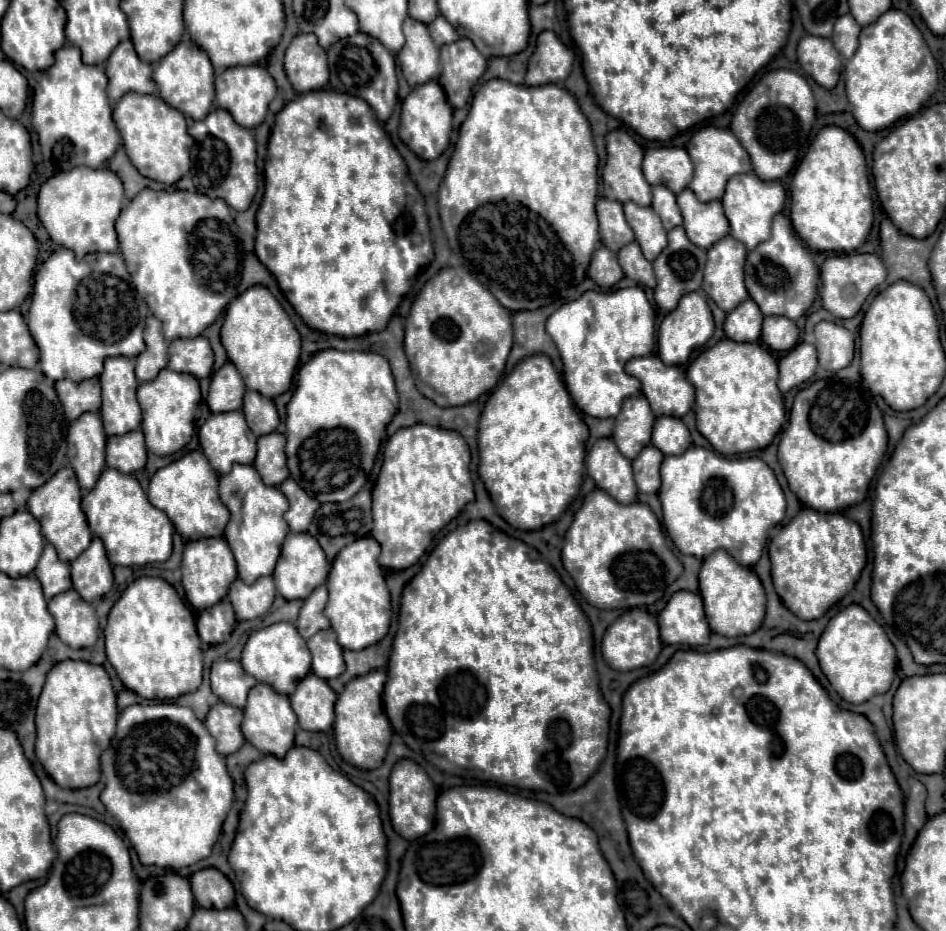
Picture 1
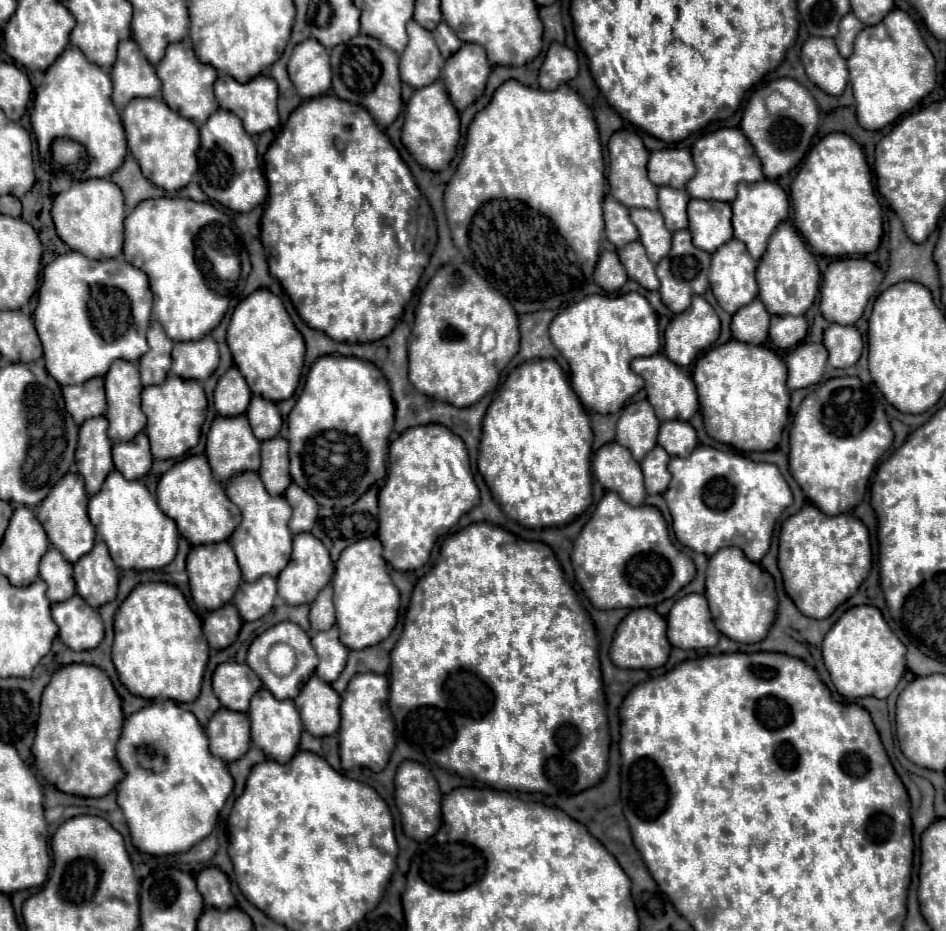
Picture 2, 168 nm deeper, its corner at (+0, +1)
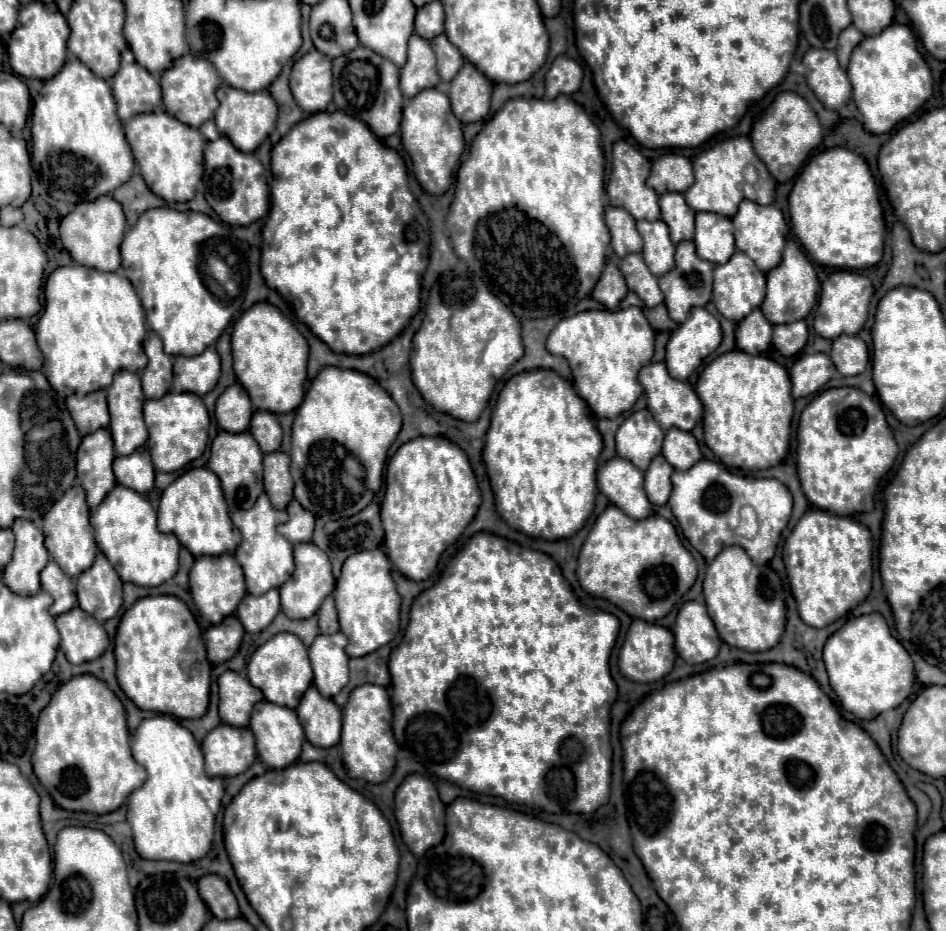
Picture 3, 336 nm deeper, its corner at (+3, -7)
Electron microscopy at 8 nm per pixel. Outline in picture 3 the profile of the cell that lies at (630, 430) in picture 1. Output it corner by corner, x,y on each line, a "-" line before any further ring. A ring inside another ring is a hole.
648,409
634,411
616,431
616,453
640,471
648,469
648,463
660,453
664,431

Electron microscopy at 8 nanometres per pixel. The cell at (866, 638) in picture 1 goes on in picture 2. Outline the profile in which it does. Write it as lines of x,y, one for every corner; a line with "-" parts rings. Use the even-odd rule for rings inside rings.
851,607
823,639
825,667
843,697
887,699
905,673
905,645
891,631
877,607

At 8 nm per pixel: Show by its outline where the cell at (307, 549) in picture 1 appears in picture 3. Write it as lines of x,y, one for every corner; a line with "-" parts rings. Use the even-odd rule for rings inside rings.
314,543
294,545
294,563
296,563
296,571
280,587
280,603
282,603
282,611
290,619
306,619
312,617
320,609
322,599
334,591
334,575
328,563
328,555
324,555
324,551
320,551

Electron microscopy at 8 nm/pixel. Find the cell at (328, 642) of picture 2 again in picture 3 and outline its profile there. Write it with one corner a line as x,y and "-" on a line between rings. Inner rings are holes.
342,633
336,635
318,635
314,639
314,643
310,645
308,653
310,653
310,661
312,661
312,669
314,669
314,685
322,695
334,697
346,683
348,683
348,655
344,651
346,647
346,637

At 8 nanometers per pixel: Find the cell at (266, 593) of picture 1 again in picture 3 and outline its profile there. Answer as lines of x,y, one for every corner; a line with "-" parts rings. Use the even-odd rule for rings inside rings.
270,589
264,595
246,595
236,609
236,617
240,619
248,633
258,633
272,623
278,611
280,611
278,589

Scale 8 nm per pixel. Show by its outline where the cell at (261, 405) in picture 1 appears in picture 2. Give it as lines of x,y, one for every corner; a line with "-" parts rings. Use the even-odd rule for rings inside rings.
257,395
251,399
251,405
247,409
247,419
259,441
273,439
281,429
281,415
277,405

